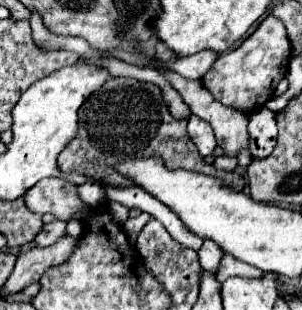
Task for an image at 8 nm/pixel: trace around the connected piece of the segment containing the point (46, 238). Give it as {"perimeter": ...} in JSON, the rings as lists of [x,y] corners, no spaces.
{"perimeter":[[[53,221],[53,223],[45,225],[35,239],[37,247],[49,247],[49,245],[57,243],[57,239],[65,237],[65,225],[67,225],[65,221]]]}

